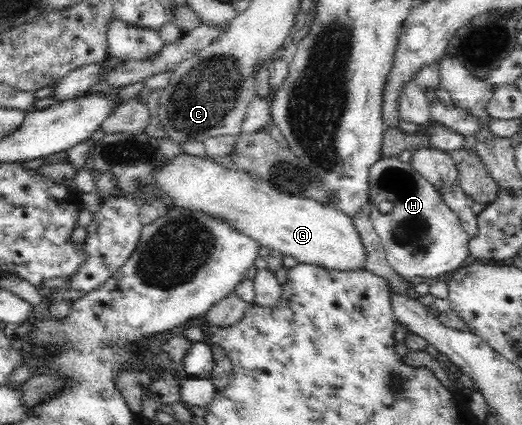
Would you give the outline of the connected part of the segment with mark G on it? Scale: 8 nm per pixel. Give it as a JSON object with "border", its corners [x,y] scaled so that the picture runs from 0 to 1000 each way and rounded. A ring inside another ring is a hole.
{"border":[[[354,358],[316,395],[301,400],[297,416],[305,445],[331,464],[335,487],[387,494],[433,513],[529,600],[561,602],[577,621],[609,626],[626,638],[676,642],[701,635],[699,576],[676,515],[642,485],[542,456],[502,428],[485,428],[464,405],[435,400],[395,369]]]}

